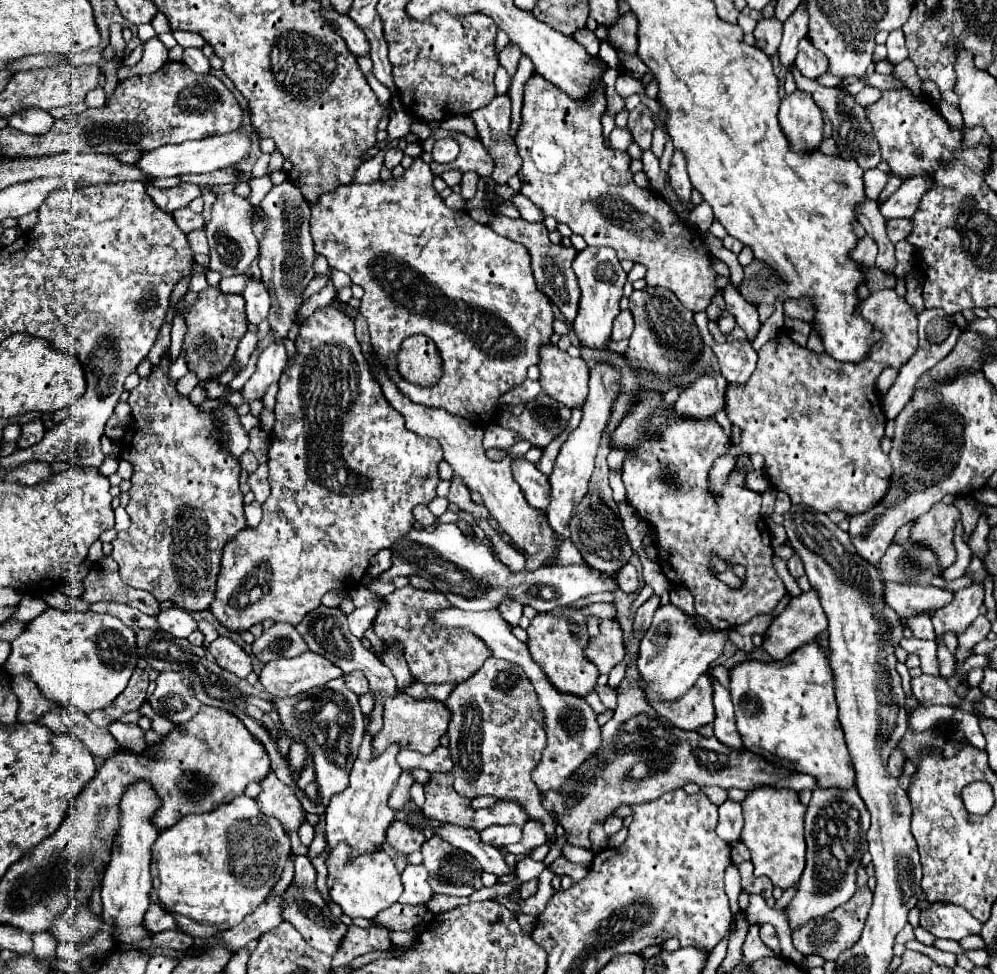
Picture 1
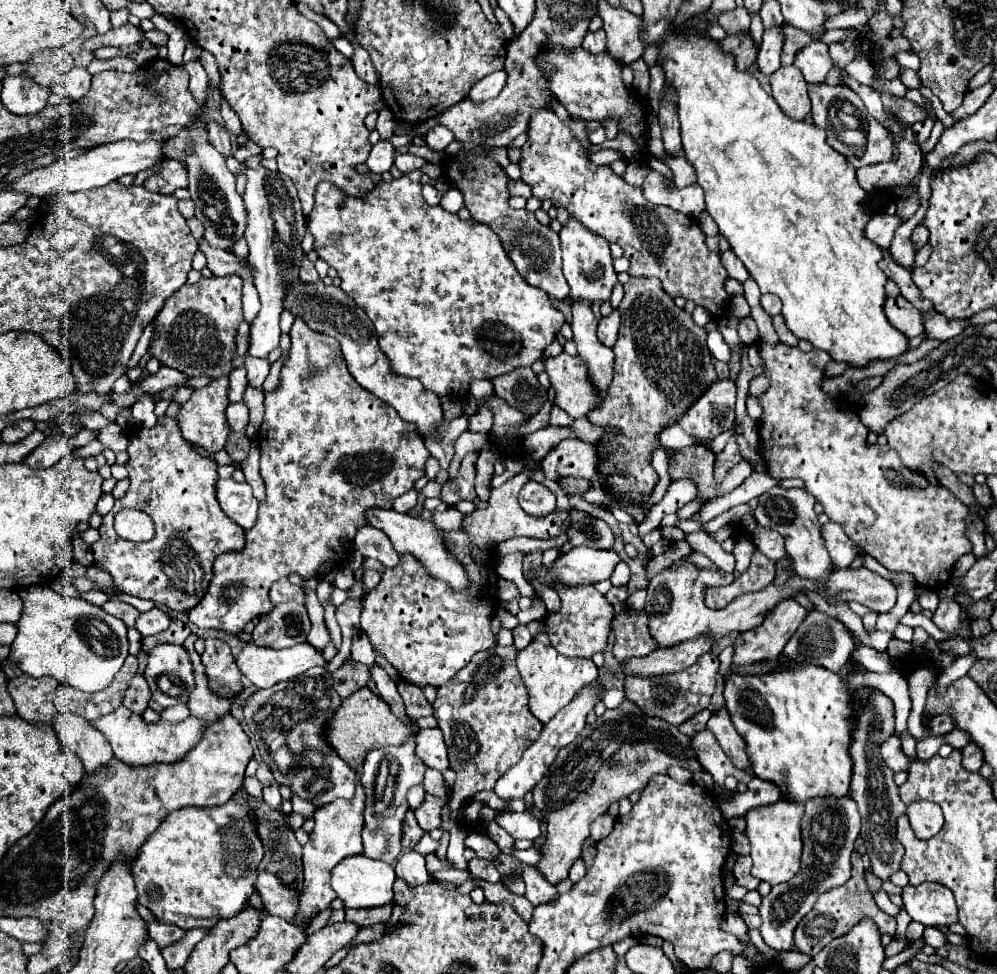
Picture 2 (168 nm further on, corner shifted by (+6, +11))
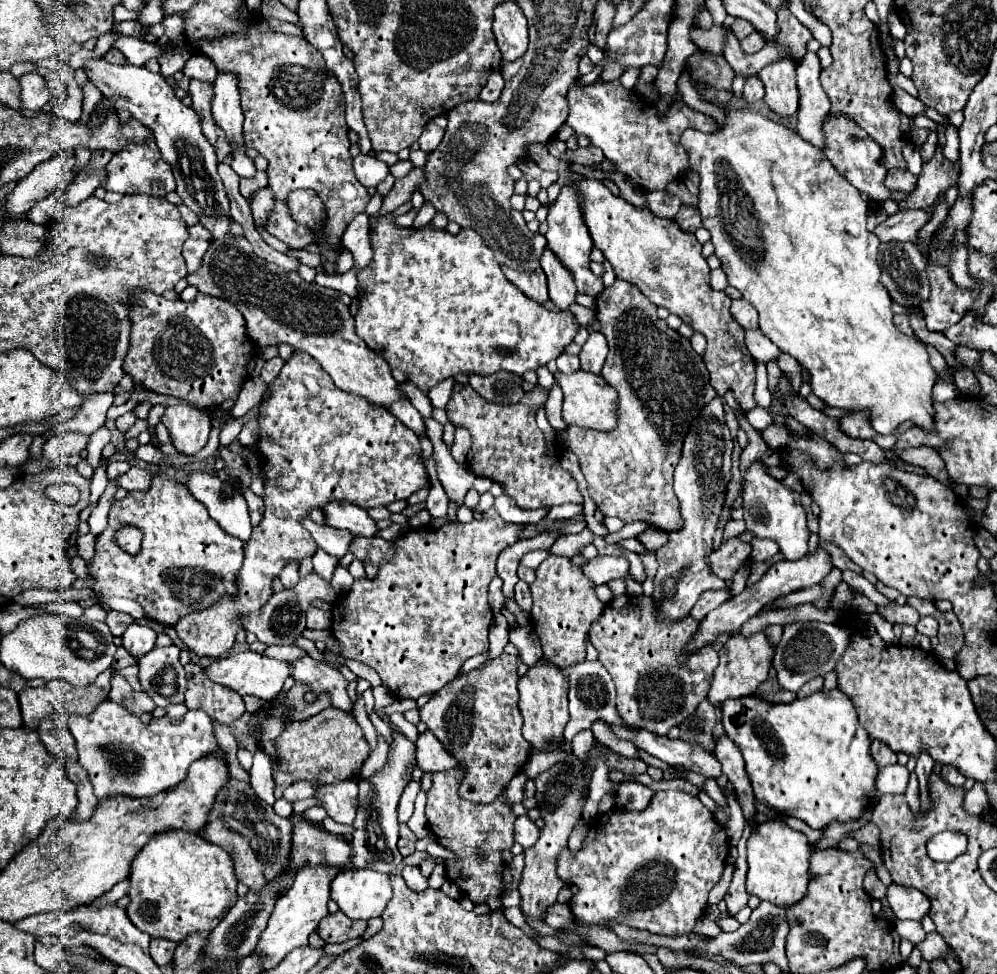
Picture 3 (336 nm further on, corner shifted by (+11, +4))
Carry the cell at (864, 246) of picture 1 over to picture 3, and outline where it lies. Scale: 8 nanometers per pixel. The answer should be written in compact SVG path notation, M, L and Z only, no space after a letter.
M900 209L876 227L876 237L880 241L914 241L930 217L932 209Z

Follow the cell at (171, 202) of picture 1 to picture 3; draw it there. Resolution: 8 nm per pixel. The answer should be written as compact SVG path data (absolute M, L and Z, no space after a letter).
M148 137L148 141L128 145L128 149L120 149L120 153L116 153L112 157L112 161L106 165L106 169L108 169L108 179L106 179L106 185L104 185L106 191L116 191L116 193L148 193L148 195L164 197L166 193L176 189L172 169L162 159L162 155L160 155L158 147L154 145L152 137Z

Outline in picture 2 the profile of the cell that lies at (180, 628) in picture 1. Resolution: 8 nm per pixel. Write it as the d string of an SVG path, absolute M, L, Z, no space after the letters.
M153 608L153 610L149 610L149 612L145 612L137 618L135 628L143 636L153 636L153 634L159 634L159 632L167 630L169 624L171 624L171 616L167 612L163 612L161 608Z

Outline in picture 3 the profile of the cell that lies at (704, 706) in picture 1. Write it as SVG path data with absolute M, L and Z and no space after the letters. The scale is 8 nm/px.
M626 593L606 603L604 613L592 623L588 637L598 651L598 661L616 683L616 707L624 723L666 735L668 729L682 723L706 699L712 673L718 665L718 653L708 645L708 649L684 657L684 645L696 633L696 625L700 623L692 617L684 617L684 621L656 621L652 597L646 595Z

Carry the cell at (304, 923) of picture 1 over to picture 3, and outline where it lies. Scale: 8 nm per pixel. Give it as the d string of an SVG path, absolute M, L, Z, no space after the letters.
M228 779L228 783L216 795L208 821L198 835L230 851L238 881L242 881L248 889L258 891L266 885L266 881L278 877L286 869L292 843L290 829L290 821L286 817L278 817L270 805L260 801L248 783Z

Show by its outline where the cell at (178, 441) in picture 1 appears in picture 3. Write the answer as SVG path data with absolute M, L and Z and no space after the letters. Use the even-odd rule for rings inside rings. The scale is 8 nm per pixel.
M154 475L148 491L128 493L128 497L112 505L108 513L108 529L96 537L96 557L90 565L90 571L96 577L94 593L100 595L102 599L108 597L134 599L144 607L148 619L154 619L164 625L176 625L180 617L198 609L208 609L226 595L236 595L236 573L242 567L242 559L244 559L244 543L224 533L224 529L220 529L220 525L212 521L204 505L200 505L200 501L196 501L184 485ZM126 525L132 525L142 531L142 551L138 555L128 555L114 541L116 531Z

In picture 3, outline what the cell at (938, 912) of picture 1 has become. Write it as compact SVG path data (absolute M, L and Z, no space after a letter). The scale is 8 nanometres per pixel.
M892 883L888 887L886 899L896 919L916 919L920 921L930 911L930 899L914 887L902 887Z

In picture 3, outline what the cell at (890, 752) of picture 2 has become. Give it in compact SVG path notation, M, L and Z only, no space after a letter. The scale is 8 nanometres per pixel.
M872 741L872 757L880 767L886 765L894 765L896 763L896 753L892 749L888 749L888 745L884 745L882 741Z

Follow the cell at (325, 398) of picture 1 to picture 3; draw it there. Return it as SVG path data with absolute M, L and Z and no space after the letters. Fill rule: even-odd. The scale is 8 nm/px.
M294 351L294 355L284 363L280 375L270 383L270 389L258 407L258 421L260 421L258 451L264 457L264 475L266 475L266 489L264 489L266 513L260 525L254 527L250 541L244 545L244 563L238 571L238 581L236 581L238 593L236 597L220 599L216 605L204 611L188 613L188 617L182 617L174 627L180 641L198 657L222 657L224 653L228 653L236 641L234 639L236 631L242 629L236 617L240 613L260 609L270 599L272 579L282 571L282 567L290 559L300 561L304 557L314 555L316 543L300 525L300 519L308 517L310 509L320 509L330 501L342 501L342 499L348 499L364 509L378 507L378 505L386 507L392 501L408 499L414 491L428 485L428 475L422 463L420 439L416 437L416 433L406 425L402 425L386 409L380 409L380 405L372 405L370 401L364 401L364 397L356 397L352 393L344 393L342 389L336 389L328 373L320 369L320 363L302 351ZM304 375L312 375L318 381L320 387L318 395L324 405L320 415L308 411L306 407L308 389L302 383Z

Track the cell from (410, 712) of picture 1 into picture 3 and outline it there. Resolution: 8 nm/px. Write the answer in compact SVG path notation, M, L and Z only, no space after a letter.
M332 707L320 711L318 715L306 721L286 723L284 731L274 741L274 747L276 747L276 761L272 765L272 777L276 783L274 789L276 799L282 797L284 789L296 781L326 785L350 779L356 771L360 771L362 763L370 755L370 747L356 719Z

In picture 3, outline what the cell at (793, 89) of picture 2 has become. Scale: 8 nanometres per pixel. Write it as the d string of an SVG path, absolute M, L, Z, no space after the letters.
M788 59L774 61L760 69L758 79L762 81L766 95L764 101L778 115L794 115L798 111L798 89L796 89L796 65Z

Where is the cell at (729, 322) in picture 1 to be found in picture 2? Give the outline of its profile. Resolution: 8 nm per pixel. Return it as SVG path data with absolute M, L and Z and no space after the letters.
M711 330L709 336L707 336L707 344L709 344L709 350L711 354L721 360L721 362L729 362L729 346L725 344L723 336L719 330Z

